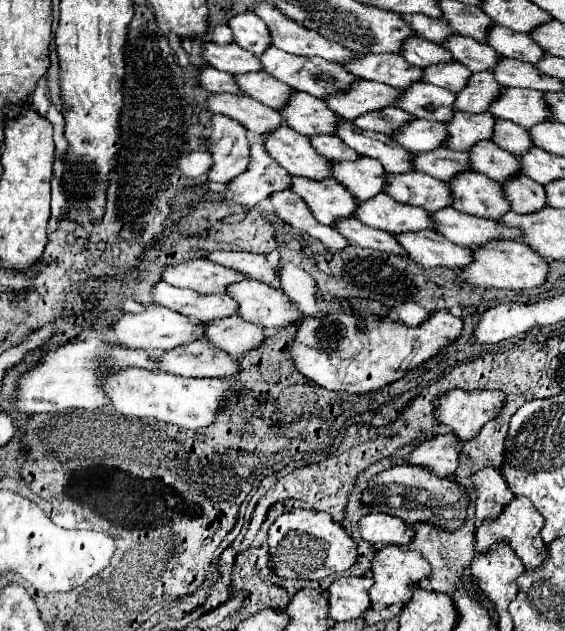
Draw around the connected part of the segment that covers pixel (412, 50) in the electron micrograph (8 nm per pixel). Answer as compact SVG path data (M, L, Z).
M411 37L403 43L401 55L417 67L431 67L439 63L451 63L453 57L449 57L449 49L441 49L441 45L431 43L423 37Z

